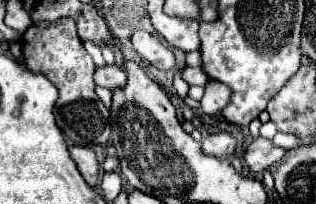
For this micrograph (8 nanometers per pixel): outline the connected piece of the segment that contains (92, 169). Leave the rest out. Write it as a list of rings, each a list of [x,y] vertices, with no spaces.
[[[72,145],[70,153],[72,153],[72,159],[76,161],[84,181],[90,187],[96,187],[98,179],[100,179],[100,163],[96,159],[96,153],[90,147],[82,147],[82,145]]]

